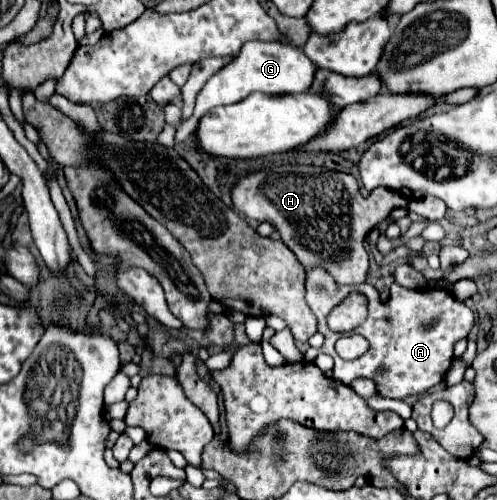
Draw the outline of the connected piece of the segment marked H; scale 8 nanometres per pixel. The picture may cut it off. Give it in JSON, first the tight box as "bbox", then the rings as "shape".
{"bbox":[232,165,408,285],"shape":[[[288,165],[240,179],[232,189],[232,203],[244,217],[270,223],[306,271],[324,267],[338,285],[356,285],[364,283],[368,275],[368,253],[364,249],[368,231],[384,221],[392,209],[406,207],[408,199],[384,187],[362,197],[356,179],[348,173]]]}

